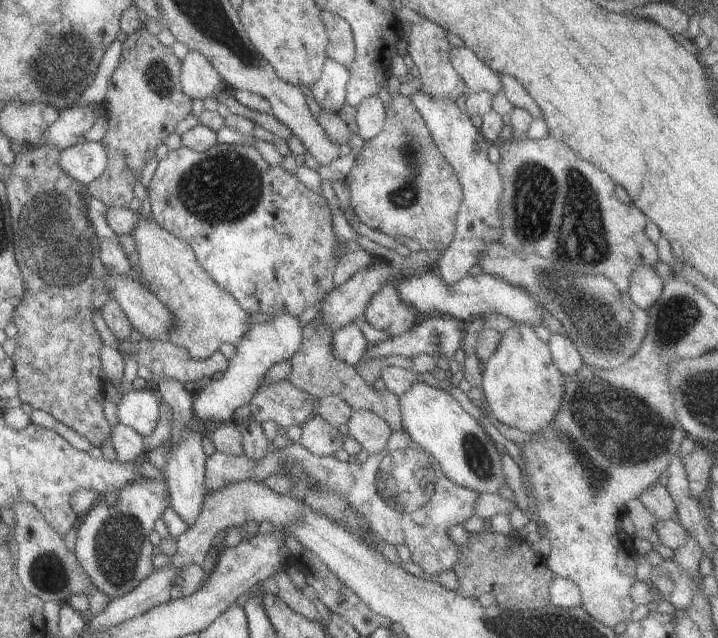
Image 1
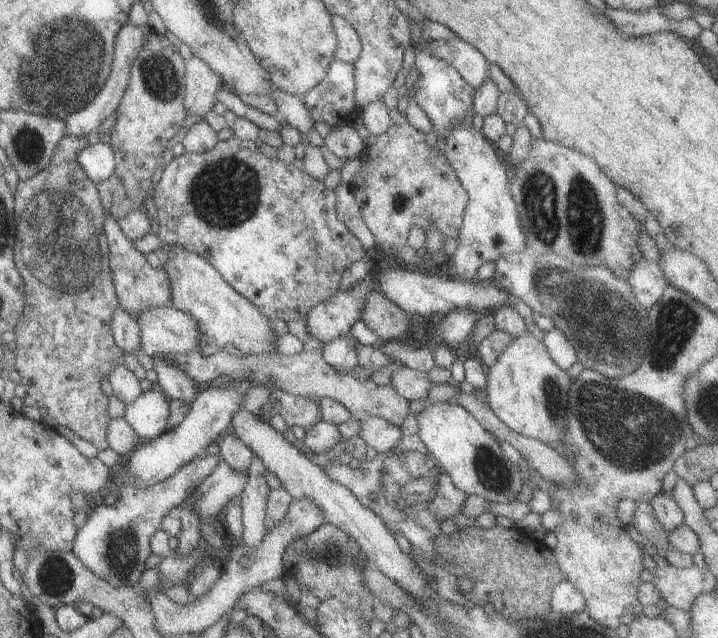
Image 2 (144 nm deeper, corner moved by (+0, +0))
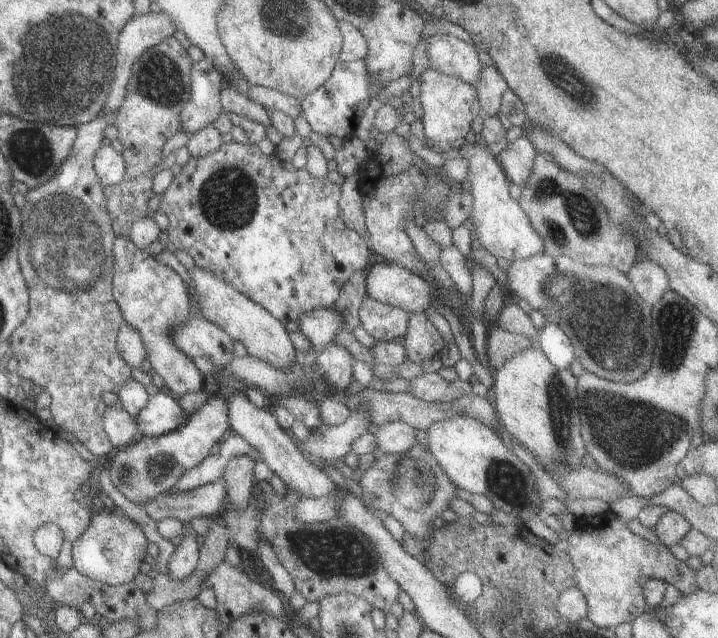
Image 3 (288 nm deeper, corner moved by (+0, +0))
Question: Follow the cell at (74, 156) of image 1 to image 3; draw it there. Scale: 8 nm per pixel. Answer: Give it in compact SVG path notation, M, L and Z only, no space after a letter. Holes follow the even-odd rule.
M99 146L93 154L93 172L103 188L119 184L125 174L123 154L115 152L111 146Z

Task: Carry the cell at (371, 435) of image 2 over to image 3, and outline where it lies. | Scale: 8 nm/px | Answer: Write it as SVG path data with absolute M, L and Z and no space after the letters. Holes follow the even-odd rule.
M385 422L385 424L377 426L373 440L385 456L407 454L407 450L411 450L417 444L413 428L403 422Z

